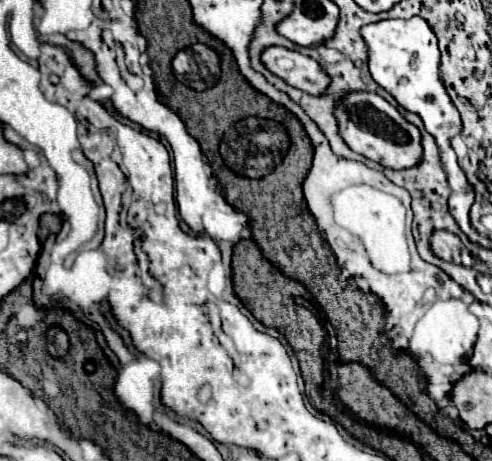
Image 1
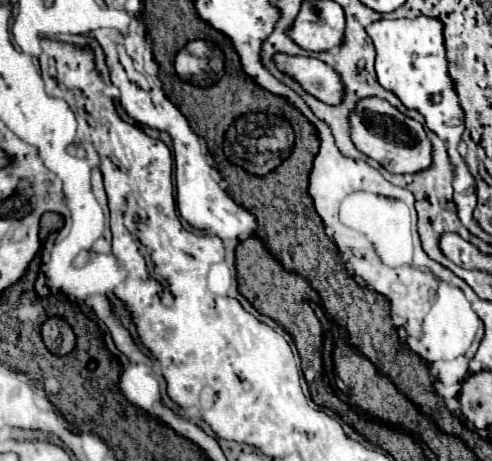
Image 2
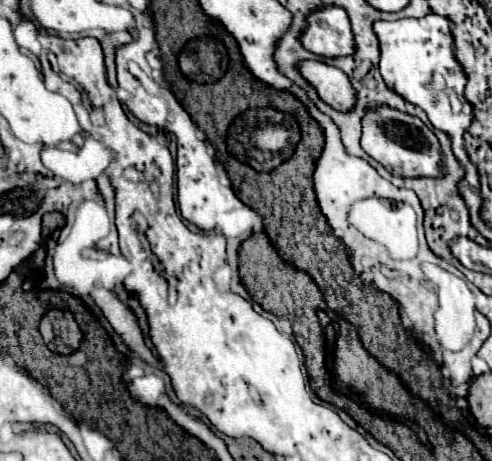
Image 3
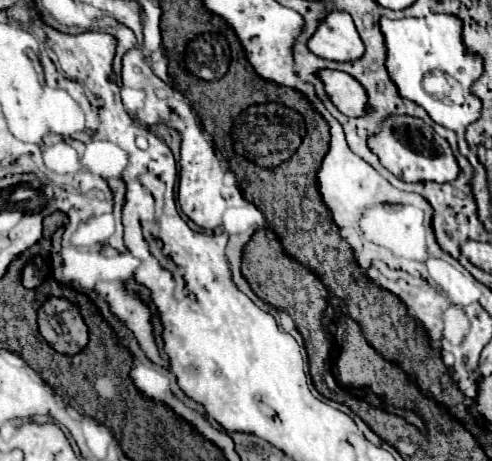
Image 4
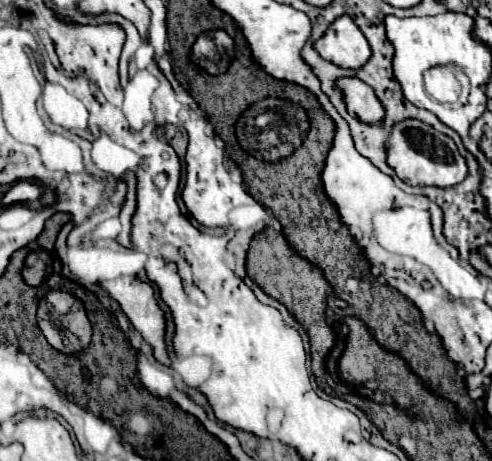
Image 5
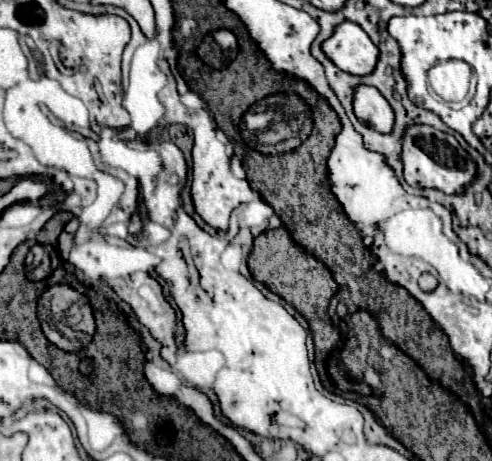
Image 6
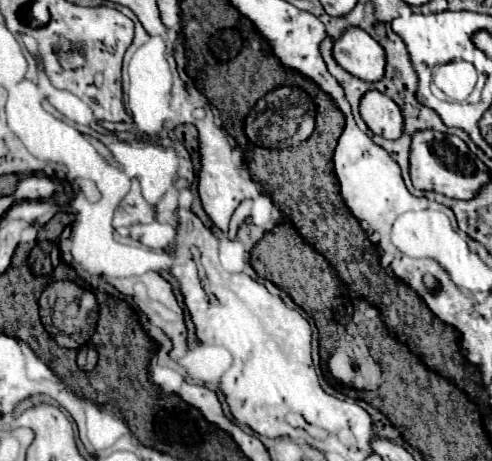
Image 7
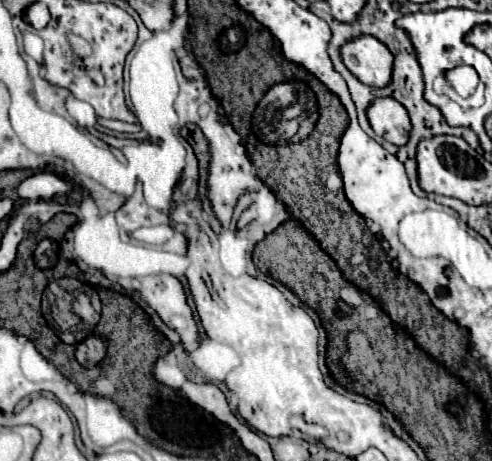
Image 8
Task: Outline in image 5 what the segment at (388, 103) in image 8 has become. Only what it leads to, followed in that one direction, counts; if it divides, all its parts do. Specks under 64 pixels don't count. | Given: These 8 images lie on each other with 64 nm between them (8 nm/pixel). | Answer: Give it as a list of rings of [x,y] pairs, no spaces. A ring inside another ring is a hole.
[[[344,76],[344,78],[336,80],[336,88],[340,88],[340,92],[344,92],[344,104],[346,104],[346,110],[350,116],[356,114],[362,122],[368,122],[368,124],[382,122],[384,108],[378,102],[372,88],[368,88],[368,84],[364,84],[362,80]]]

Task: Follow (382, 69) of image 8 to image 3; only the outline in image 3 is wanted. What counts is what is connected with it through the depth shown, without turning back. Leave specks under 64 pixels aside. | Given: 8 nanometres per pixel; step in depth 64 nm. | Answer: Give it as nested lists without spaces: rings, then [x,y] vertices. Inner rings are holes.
[[[316,8],[306,18],[306,28],[300,34],[300,44],[318,56],[348,56],[354,52],[354,36],[344,8]]]

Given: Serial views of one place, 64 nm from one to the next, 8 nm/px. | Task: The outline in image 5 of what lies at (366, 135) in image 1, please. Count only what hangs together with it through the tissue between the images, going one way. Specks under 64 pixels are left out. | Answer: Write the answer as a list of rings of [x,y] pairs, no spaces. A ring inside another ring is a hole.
[[[420,120],[396,122],[388,138],[388,166],[394,168],[396,176],[412,186],[440,186],[450,188],[462,182],[468,174],[466,160],[458,154],[456,144],[446,136],[436,132],[432,126]]]

